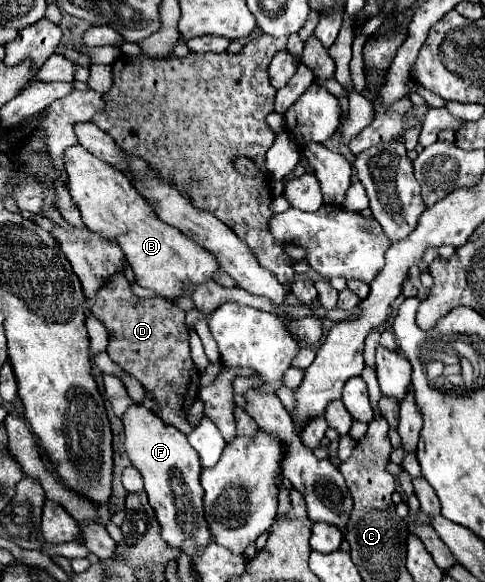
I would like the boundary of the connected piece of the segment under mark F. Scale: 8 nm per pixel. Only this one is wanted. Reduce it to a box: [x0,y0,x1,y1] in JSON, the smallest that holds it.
[124,405,210,555]

